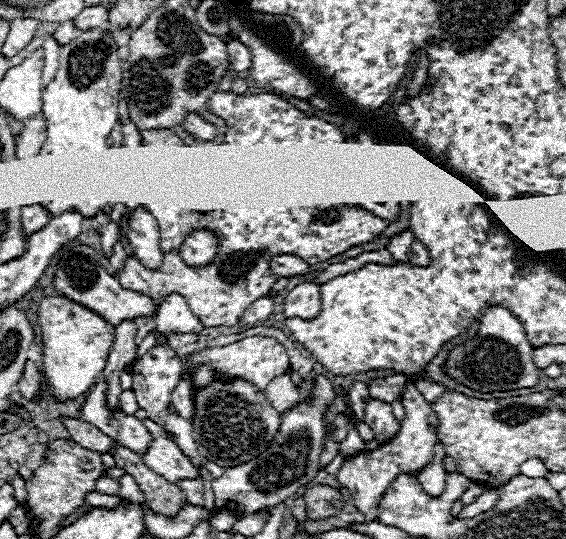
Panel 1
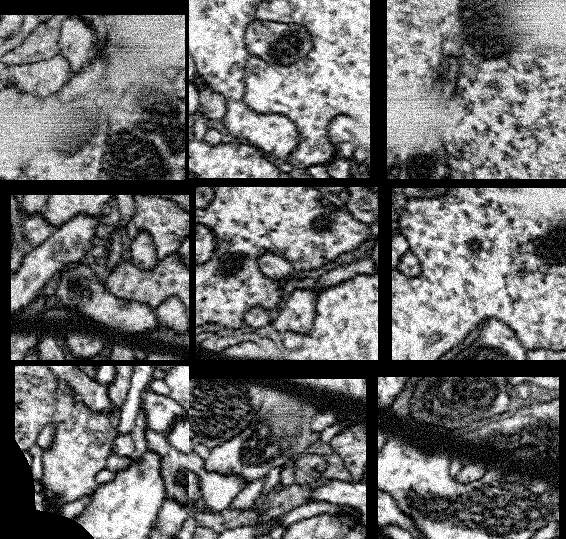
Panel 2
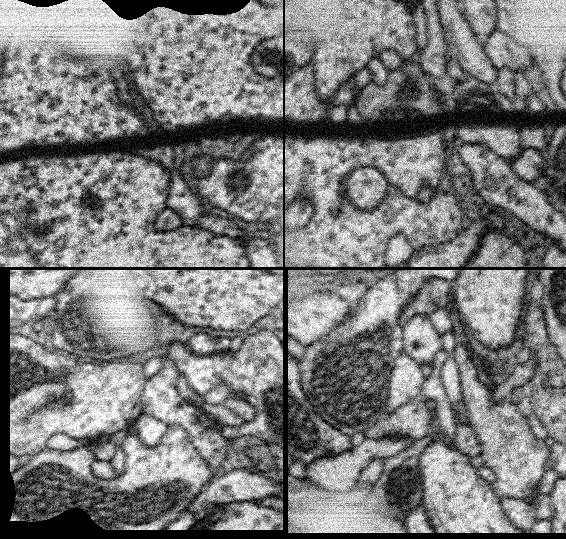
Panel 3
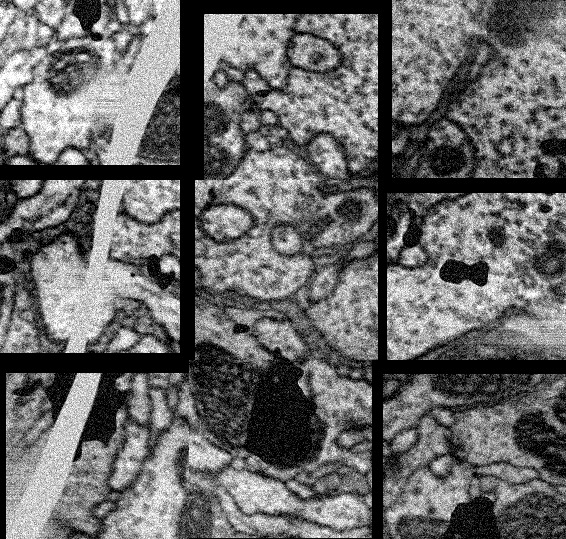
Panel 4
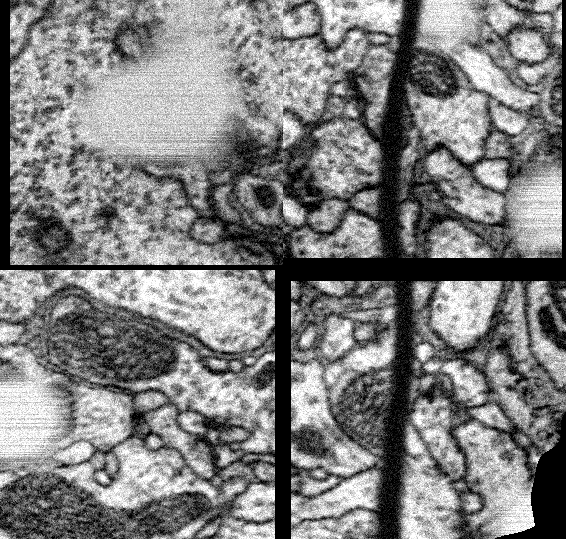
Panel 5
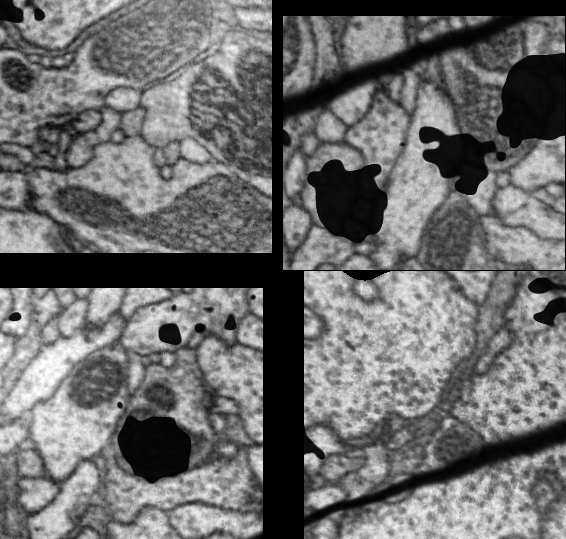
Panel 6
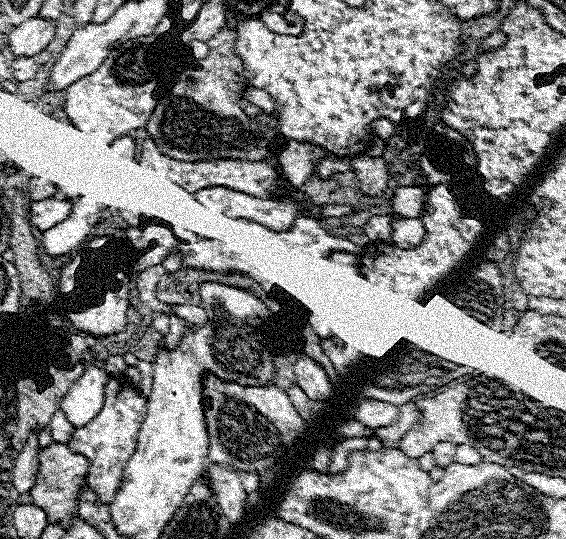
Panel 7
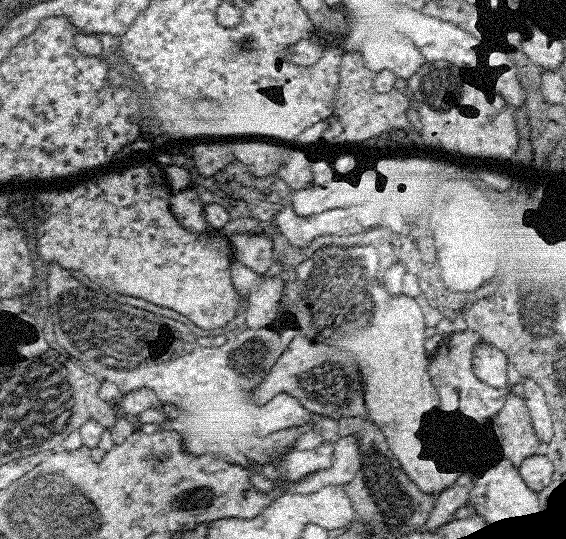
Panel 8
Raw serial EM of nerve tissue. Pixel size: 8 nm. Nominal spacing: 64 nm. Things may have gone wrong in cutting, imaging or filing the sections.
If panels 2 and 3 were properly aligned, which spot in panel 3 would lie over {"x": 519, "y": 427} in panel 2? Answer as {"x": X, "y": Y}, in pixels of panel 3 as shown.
{"x": 40, "y": 363}

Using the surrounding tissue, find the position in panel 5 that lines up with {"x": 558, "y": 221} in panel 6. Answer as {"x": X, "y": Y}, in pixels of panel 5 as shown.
{"x": 318, "y": 502}

